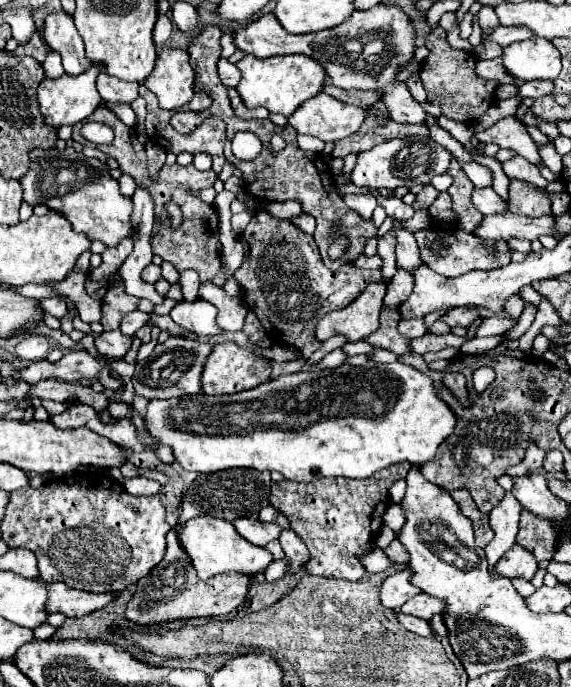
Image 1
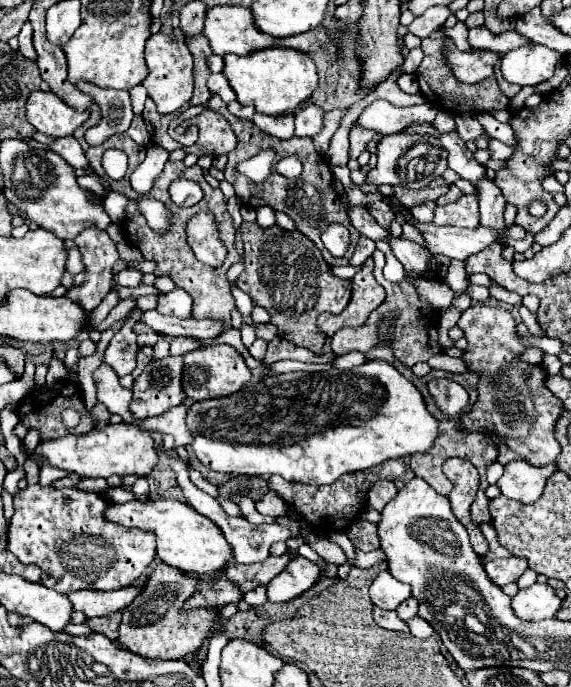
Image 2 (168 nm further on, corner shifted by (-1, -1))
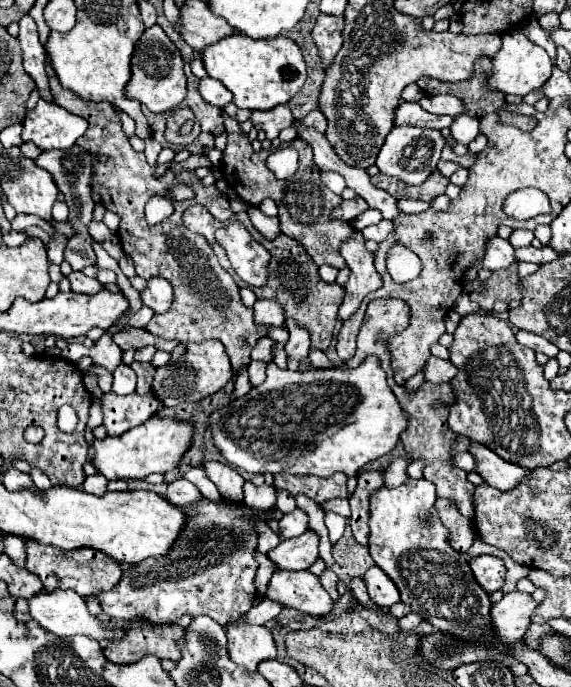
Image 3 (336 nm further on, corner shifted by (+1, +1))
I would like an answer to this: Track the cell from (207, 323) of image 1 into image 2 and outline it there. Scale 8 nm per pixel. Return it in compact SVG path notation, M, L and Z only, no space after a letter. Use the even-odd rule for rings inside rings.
M176 288L176 290L158 298L156 310L164 316L192 318L192 298L190 298L190 294L186 294L186 290Z

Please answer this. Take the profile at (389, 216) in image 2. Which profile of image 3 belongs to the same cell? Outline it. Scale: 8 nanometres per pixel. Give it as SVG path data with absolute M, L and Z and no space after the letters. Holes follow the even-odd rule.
M352 198L352 200L344 200L340 206L334 208L334 212L330 214L332 220L344 220L350 222L354 220L358 214L362 214L366 210L366 200L364 198Z

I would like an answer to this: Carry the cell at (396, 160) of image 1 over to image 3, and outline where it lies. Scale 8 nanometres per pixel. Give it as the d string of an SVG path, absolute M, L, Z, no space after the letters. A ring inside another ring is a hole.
M394 126L390 134L386 136L384 146L380 148L380 154L376 158L376 166L382 174L402 178L410 186L418 186L424 182L434 170L440 160L440 152L444 146L444 136L434 128L422 128L422 126Z

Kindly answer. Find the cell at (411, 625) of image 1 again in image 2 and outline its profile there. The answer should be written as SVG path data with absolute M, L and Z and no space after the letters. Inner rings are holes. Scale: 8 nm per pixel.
M374 606L374 620L378 626L382 626L386 630L408 630L408 624L404 620L400 620L396 616L396 612L388 612L378 606Z

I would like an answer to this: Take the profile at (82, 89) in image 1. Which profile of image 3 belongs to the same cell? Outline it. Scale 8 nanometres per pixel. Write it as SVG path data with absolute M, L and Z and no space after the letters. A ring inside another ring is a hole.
M38 100L22 124L22 140L36 144L42 152L70 148L88 128L86 120L46 100Z

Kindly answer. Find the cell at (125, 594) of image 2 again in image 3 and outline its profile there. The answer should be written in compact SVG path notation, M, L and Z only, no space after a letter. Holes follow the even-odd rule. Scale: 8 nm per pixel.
M204 498L194 506L180 506L186 522L178 542L166 558L150 558L124 570L124 578L110 592L98 594L102 612L116 620L144 618L152 624L174 622L180 616L206 614L220 626L244 616L256 598L254 576L258 562L254 560L258 532L254 522L262 514L236 502L212 502Z

